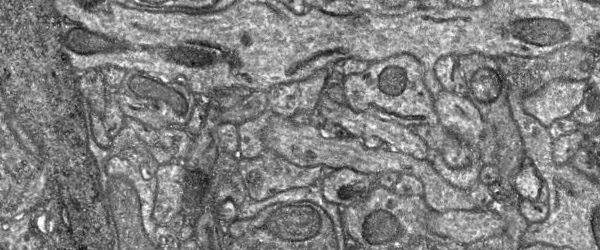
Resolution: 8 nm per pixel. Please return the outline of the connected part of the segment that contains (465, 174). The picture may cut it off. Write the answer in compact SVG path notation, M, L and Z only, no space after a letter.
M440 151L431 152L429 161L435 170L451 185L469 191L479 182L479 173L483 166L480 159L464 168L451 168L446 164Z

